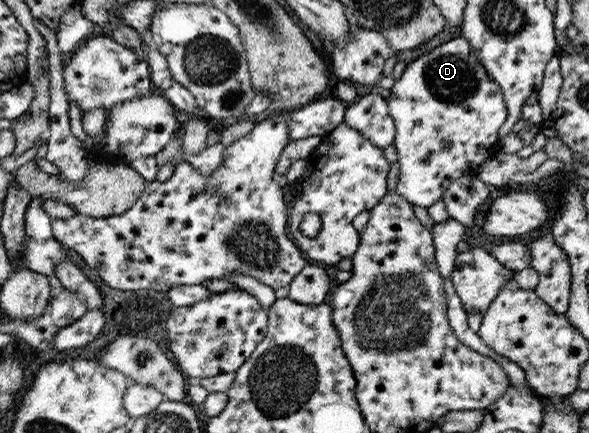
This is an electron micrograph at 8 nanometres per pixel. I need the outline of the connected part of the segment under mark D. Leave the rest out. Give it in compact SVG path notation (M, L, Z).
M463 36L444 42L433 52L408 61L405 72L389 91L390 116L394 117L397 126L393 146L401 164L395 192L411 204L427 209L435 202L443 201L445 190L454 180L474 174L487 159L498 154L501 147L501 129L509 118L509 110L501 86L487 73L473 50L470 41Z

